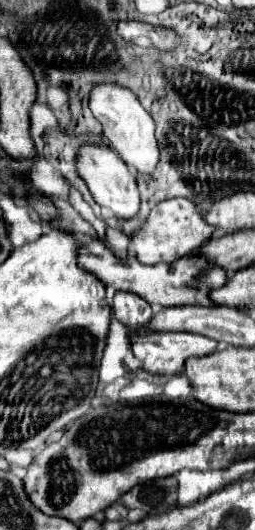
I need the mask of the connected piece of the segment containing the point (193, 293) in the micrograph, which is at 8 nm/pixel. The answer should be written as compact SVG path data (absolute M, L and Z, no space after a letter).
M93 241L79 251L79 265L97 275L105 285L113 285L119 291L131 291L143 297L153 307L183 307L183 305L203 305L215 307L207 301L207 293L215 289L215 285L223 285L227 281L227 273L223 269L215 269L215 265L207 265L207 261L195 261L195 257L183 257L171 265L143 265L137 259L129 263L119 261L103 243Z

